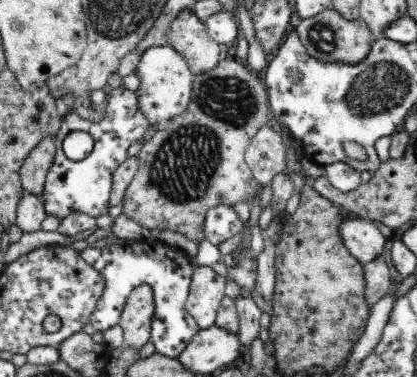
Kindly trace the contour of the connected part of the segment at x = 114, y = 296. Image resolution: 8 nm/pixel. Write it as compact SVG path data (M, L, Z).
M140 240L130 244L113 243L103 249L86 248L80 254L87 265L98 271L104 283L103 291L88 319L95 332L103 333L106 329L118 325L127 296L139 285L148 285L153 294L154 312L149 329L149 342L154 345L155 354L174 359L191 343L195 333L199 332L200 327L186 306L196 264L177 248Z

